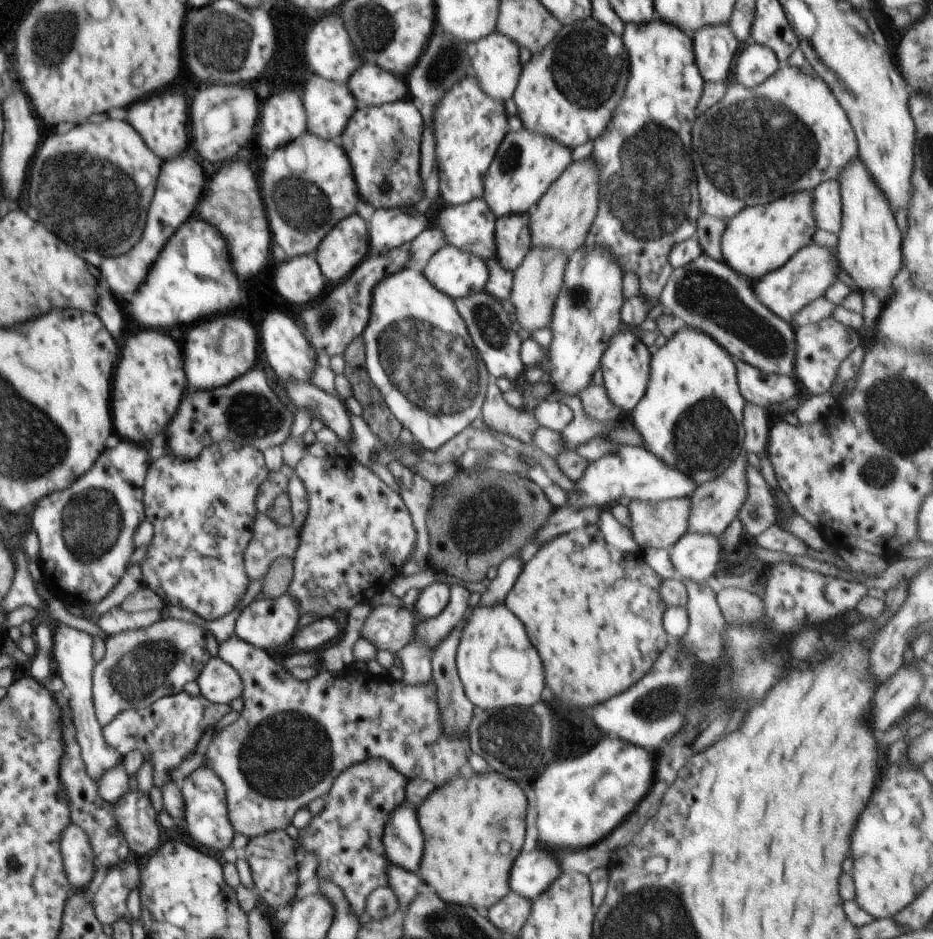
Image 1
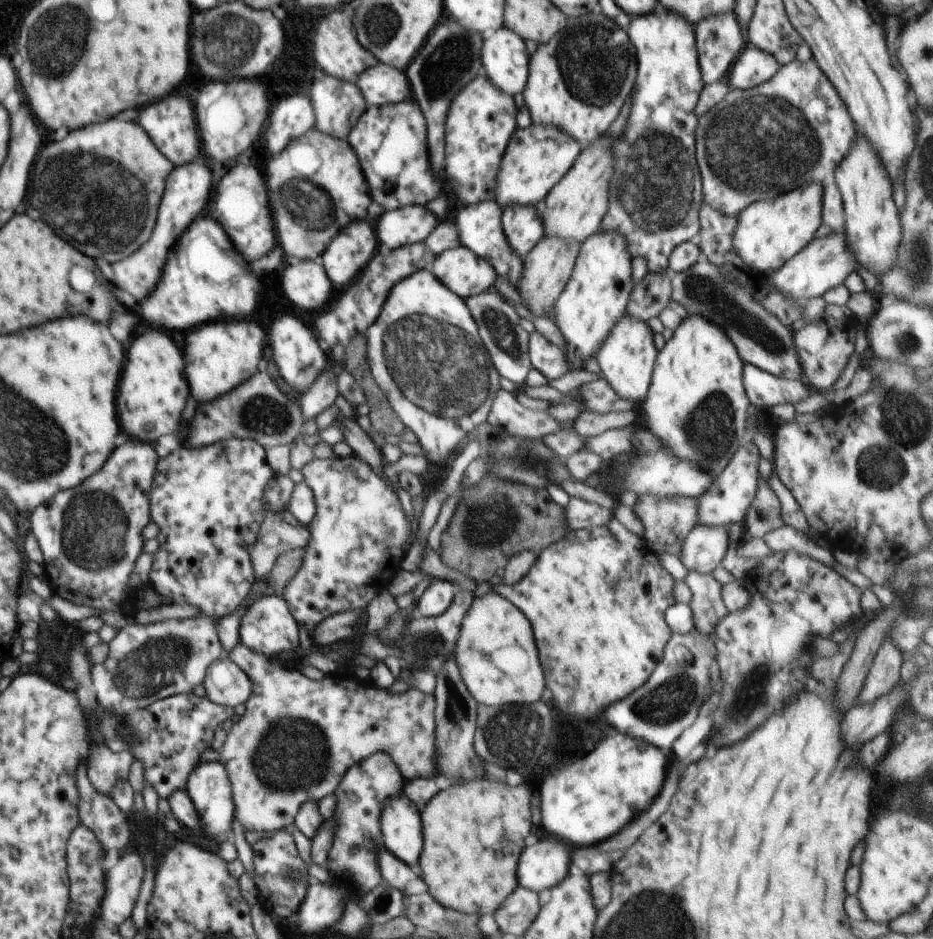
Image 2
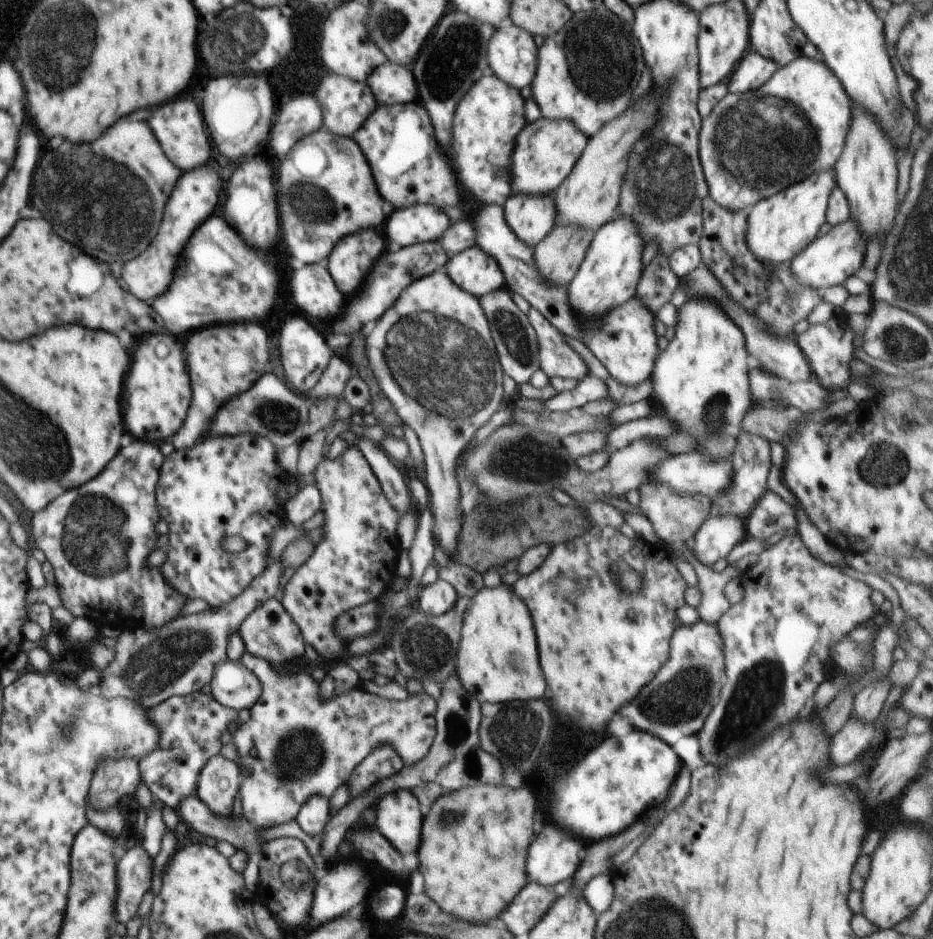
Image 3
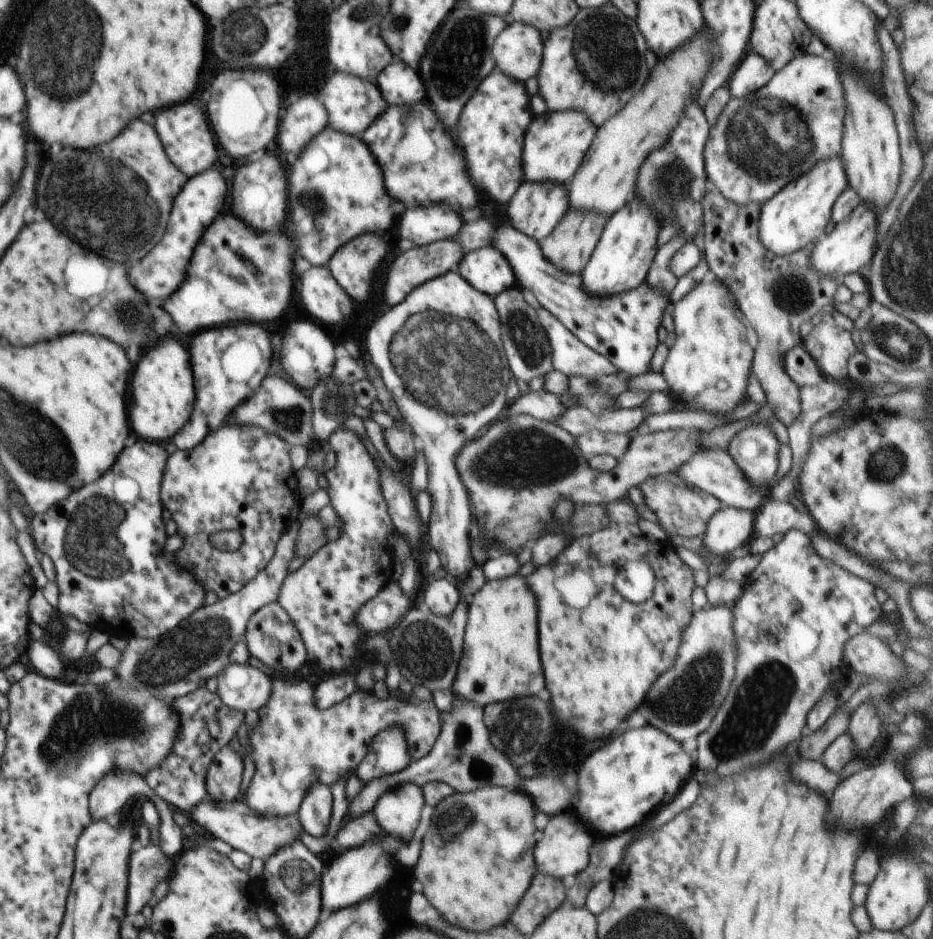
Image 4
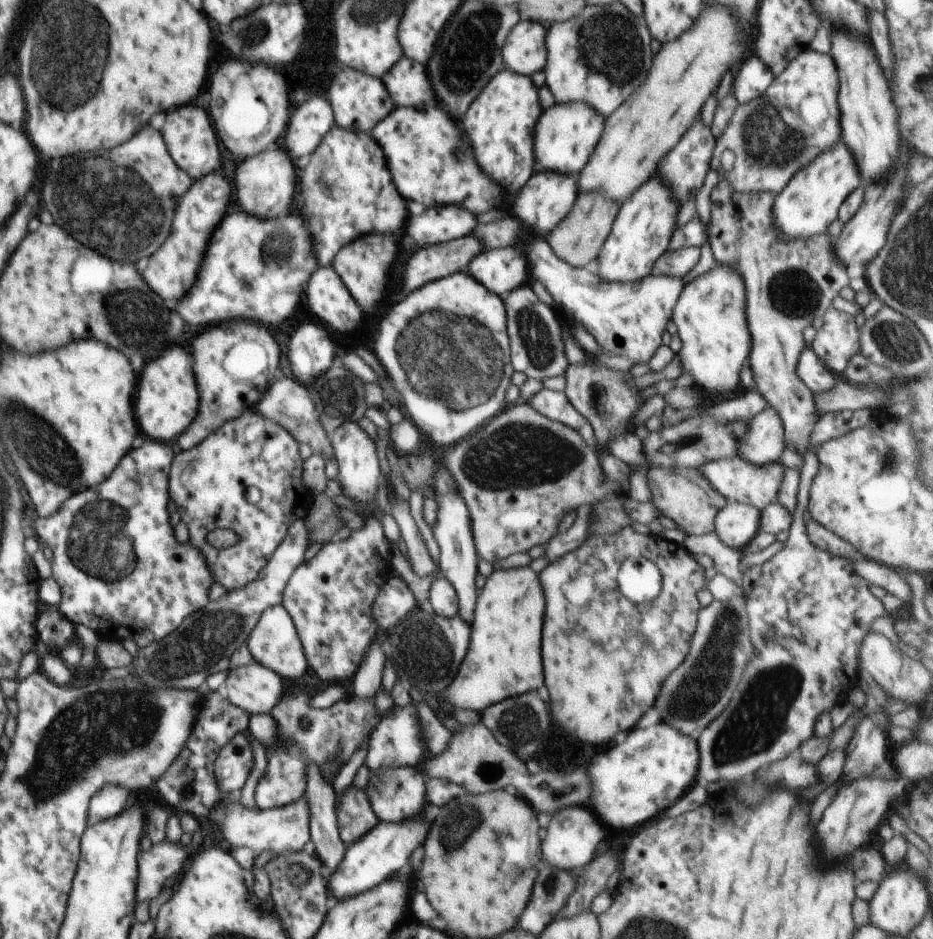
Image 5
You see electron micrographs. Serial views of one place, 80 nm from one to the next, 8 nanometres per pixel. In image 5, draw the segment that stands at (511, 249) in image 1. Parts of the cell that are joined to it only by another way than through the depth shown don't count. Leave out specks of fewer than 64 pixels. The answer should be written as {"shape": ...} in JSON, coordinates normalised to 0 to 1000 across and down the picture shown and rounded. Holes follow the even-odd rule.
{"shape":[[[577,182],[572,183],[572,187],[568,188],[566,192],[566,196],[555,204],[555,209],[553,209],[553,213],[551,213],[551,226],[553,226],[553,230],[559,234],[559,239],[562,241],[566,241],[566,243],[570,243],[570,247],[566,247],[566,249],[570,249],[571,251],[583,251],[583,255],[594,245],[594,242],[598,236],[600,236],[611,223],[613,222],[613,217],[615,217],[615,213],[617,213],[621,207],[620,204],[620,193],[615,185],[602,185],[597,184],[596,182]]]}

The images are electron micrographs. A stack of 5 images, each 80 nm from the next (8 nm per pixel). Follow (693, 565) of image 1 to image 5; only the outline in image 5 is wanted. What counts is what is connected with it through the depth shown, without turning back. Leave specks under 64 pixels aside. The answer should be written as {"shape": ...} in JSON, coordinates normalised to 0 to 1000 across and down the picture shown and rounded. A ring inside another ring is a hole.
{"shape":[[[780,535],[766,552],[766,568],[782,584],[798,586],[815,567],[816,543],[796,535]]]}

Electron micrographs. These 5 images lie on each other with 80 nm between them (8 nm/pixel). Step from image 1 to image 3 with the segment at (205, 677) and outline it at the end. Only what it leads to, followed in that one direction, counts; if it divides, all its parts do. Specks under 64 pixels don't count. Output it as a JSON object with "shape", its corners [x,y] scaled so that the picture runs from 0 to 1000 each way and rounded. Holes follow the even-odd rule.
{"shape":[[[259,704],[234,706],[225,726],[226,740],[241,753],[262,759],[277,748],[282,736],[279,723]]]}

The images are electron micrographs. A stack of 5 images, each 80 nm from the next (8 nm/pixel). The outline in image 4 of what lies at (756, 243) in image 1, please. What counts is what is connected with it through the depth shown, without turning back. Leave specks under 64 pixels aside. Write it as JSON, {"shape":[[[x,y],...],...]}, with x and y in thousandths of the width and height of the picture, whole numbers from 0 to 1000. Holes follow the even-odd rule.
{"shape":[[[900,166],[879,170],[866,183],[855,187],[849,196],[838,200],[827,213],[817,216],[814,232],[814,255],[834,273],[845,273],[855,265],[871,263],[883,251],[891,236],[892,220],[897,211],[910,199]]]}

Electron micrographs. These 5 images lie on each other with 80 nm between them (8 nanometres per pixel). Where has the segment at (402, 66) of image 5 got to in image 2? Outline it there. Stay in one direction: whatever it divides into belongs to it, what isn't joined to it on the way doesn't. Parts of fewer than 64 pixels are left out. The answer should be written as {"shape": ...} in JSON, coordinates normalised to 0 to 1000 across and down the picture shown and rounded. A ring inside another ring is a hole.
{"shape":[[[405,67],[403,70],[393,72],[380,87],[387,94],[393,113],[409,113],[418,110],[428,110],[441,104],[442,98],[434,76],[424,71]]]}

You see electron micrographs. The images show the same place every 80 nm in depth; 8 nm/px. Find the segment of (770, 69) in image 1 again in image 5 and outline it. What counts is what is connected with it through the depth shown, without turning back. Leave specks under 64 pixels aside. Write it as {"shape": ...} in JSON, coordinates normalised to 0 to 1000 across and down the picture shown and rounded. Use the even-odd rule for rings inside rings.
{"shape":[[[804,60],[792,69],[793,77],[787,87],[787,100],[793,111],[800,111],[804,106],[816,103],[827,89],[830,81],[811,60]]]}

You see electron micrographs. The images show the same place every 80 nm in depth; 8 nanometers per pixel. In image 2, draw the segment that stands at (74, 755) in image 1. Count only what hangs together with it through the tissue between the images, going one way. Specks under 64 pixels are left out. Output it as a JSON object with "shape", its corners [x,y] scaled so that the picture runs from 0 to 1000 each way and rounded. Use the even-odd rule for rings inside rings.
{"shape":[[[92,814],[83,818],[85,868],[87,878],[95,882],[109,898],[113,909],[123,903],[130,909],[141,898],[139,880],[134,865],[122,853],[107,846],[92,826]]]}

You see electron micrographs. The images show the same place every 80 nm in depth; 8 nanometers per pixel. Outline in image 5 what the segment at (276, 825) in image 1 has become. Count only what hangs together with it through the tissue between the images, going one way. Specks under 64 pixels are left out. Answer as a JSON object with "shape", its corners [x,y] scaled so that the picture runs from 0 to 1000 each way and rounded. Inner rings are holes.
{"shape":[[[319,737],[315,741],[303,741],[289,760],[298,767],[299,784],[298,790],[295,791],[298,794],[287,797],[287,824],[277,833],[277,839],[273,842],[274,856],[279,862],[296,860],[296,858],[305,859],[311,854],[319,853],[319,850],[324,850],[324,846],[328,841],[328,814],[330,812],[345,814],[347,809],[354,809],[358,805],[374,809],[375,805],[384,798],[384,794],[395,788],[397,780],[401,777],[401,774],[411,764],[403,760],[401,747],[382,744],[375,739],[369,745],[359,748],[355,753],[342,755],[334,754],[331,751],[330,743],[324,737]]]}

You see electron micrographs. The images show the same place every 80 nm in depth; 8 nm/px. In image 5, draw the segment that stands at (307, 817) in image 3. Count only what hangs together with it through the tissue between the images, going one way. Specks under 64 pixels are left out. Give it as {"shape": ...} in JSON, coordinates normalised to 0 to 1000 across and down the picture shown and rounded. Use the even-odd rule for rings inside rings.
{"shape":[[[339,814],[330,816],[328,848],[332,854],[331,883],[338,901],[338,911],[354,929],[360,929],[360,924],[367,918],[367,912],[371,909],[371,901],[367,899],[362,888],[360,865],[358,865],[358,856],[360,856],[358,841],[345,831]]]}

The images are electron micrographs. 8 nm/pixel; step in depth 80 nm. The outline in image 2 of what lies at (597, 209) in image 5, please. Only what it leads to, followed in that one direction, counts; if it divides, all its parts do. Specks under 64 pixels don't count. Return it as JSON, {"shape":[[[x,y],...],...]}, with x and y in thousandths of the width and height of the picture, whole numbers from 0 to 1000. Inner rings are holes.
{"shape":[[[597,251],[581,252],[574,262],[562,275],[558,302],[555,311],[558,322],[572,337],[586,338],[588,328],[594,326],[596,319],[606,308],[607,301],[613,294],[623,260],[626,257],[612,257]]]}

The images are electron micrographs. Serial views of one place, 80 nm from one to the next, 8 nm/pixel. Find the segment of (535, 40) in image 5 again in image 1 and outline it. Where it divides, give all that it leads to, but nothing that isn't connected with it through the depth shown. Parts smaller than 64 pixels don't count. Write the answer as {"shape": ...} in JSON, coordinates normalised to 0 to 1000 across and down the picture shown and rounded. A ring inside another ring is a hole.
{"shape":[[[532,32],[507,47],[505,62],[507,81],[513,85],[517,96],[529,106],[542,108],[550,104],[561,76],[555,52],[555,47]]]}

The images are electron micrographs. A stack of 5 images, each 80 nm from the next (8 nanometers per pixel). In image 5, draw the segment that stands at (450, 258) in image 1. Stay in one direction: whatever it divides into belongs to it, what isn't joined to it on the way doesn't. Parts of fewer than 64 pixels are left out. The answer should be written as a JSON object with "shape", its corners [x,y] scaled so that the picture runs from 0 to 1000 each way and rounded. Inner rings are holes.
{"shape":[[[555,264],[521,265],[503,279],[502,292],[540,317],[564,300],[564,275]]]}

